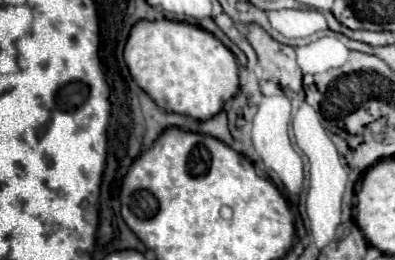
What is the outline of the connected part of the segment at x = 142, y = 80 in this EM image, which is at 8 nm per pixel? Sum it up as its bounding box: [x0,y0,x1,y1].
[124,19,240,121]

